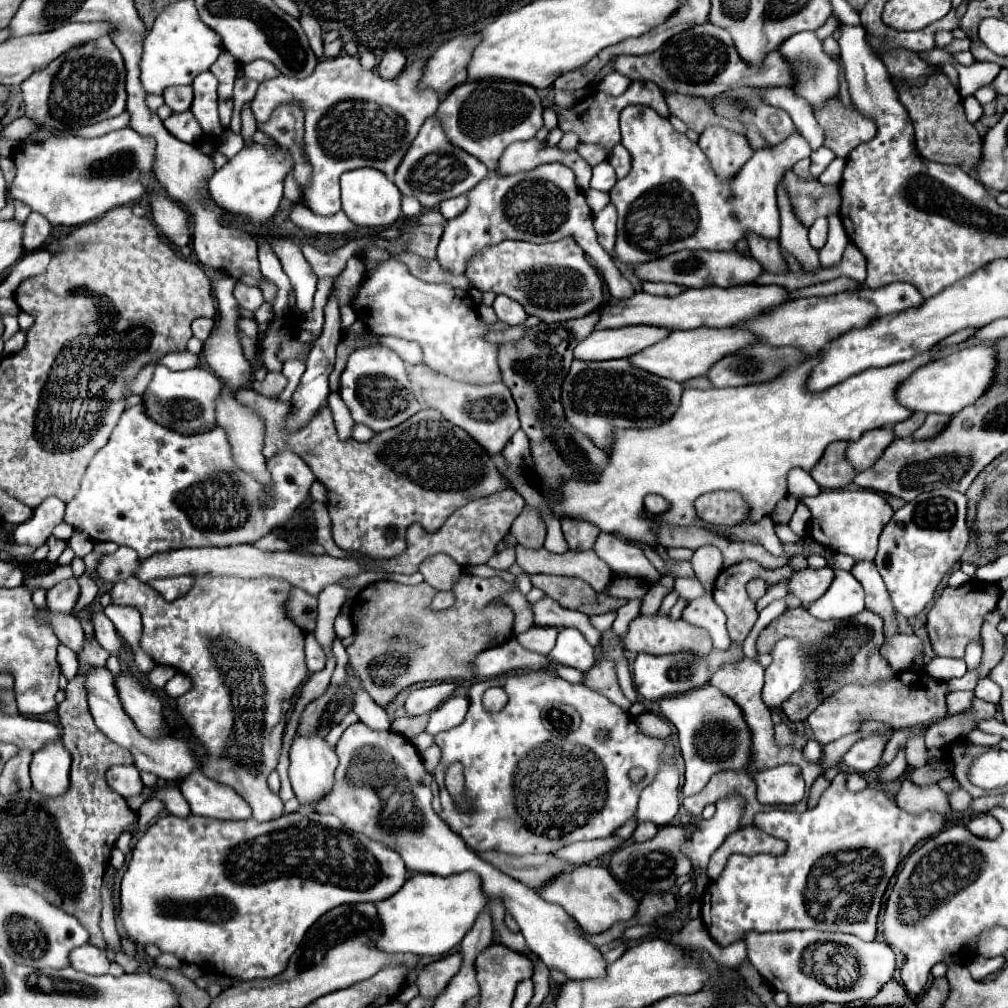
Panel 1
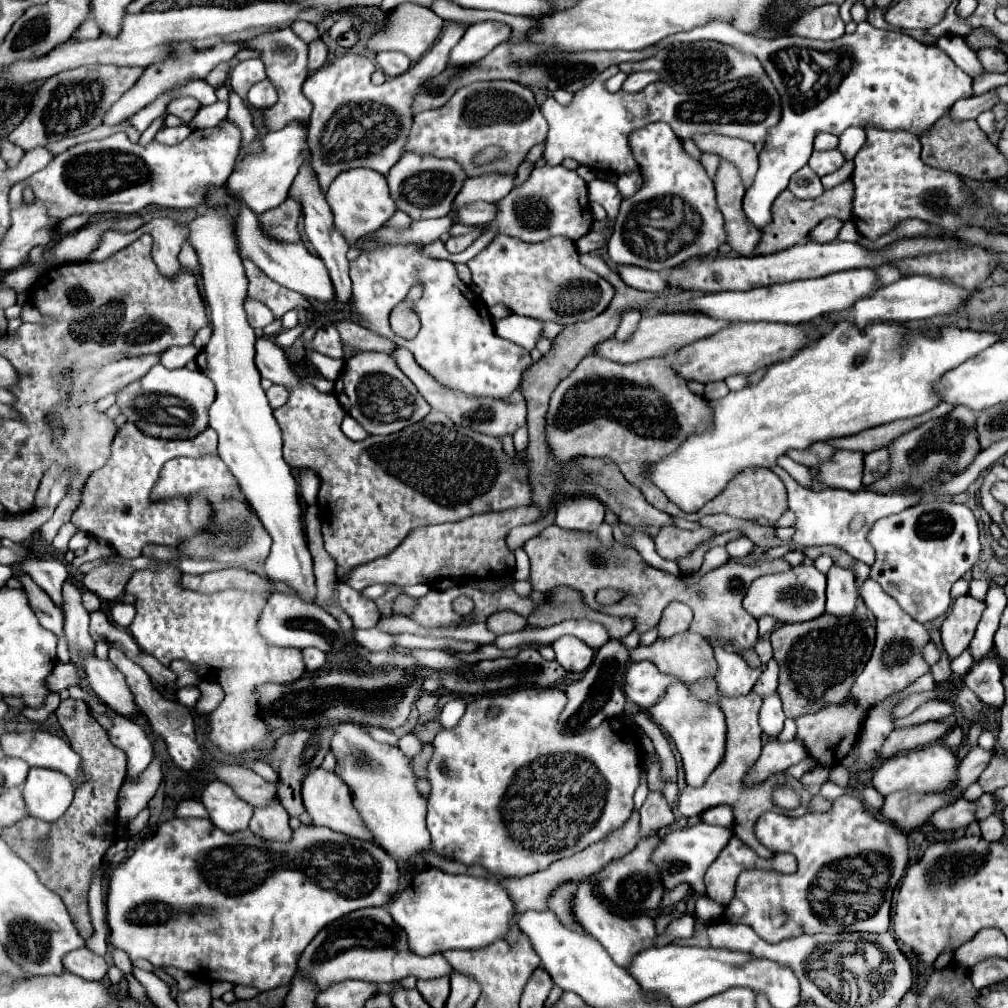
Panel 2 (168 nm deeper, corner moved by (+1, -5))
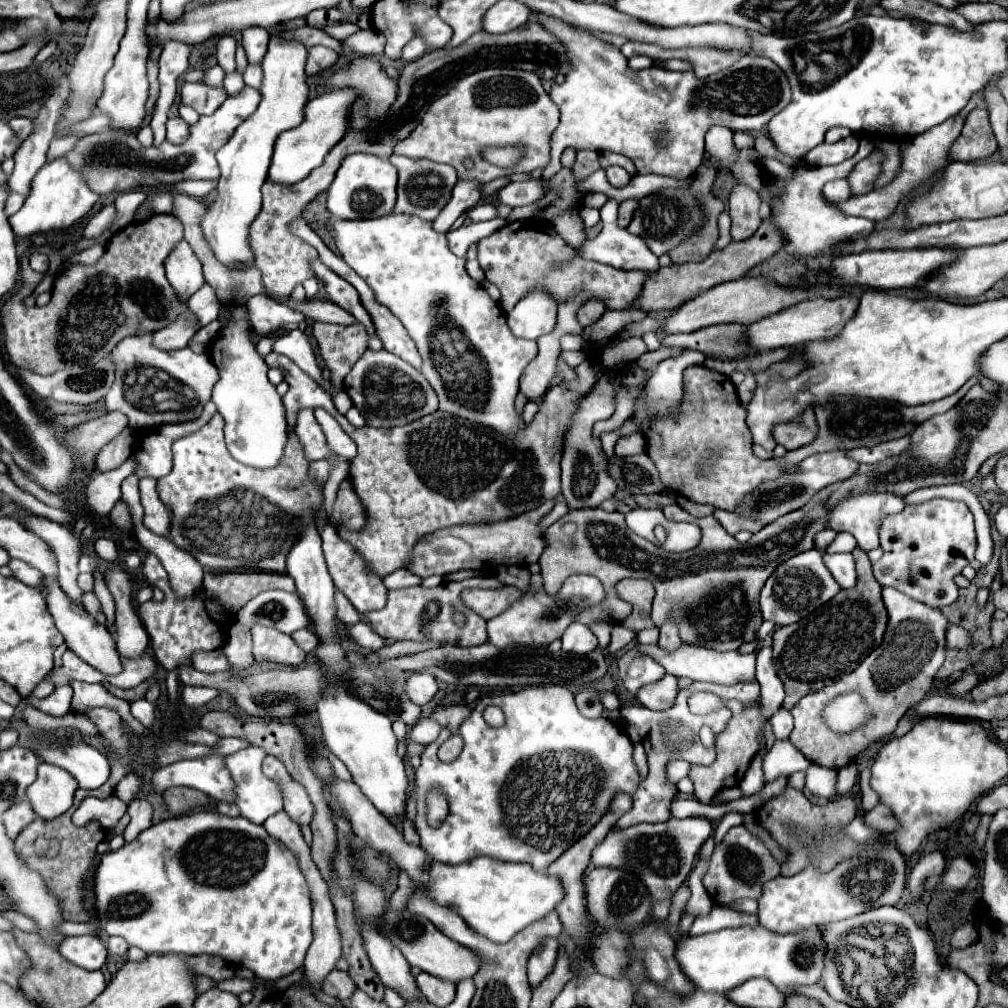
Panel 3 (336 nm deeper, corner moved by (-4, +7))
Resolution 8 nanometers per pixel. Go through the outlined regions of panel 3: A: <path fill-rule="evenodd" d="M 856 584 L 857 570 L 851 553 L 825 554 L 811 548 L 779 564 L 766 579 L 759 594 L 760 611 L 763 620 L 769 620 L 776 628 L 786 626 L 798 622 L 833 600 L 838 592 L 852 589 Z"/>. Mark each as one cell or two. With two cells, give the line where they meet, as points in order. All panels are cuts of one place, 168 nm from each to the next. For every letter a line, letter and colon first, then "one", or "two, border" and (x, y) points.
A: two, border (823, 552), (823, 563), (841, 590)

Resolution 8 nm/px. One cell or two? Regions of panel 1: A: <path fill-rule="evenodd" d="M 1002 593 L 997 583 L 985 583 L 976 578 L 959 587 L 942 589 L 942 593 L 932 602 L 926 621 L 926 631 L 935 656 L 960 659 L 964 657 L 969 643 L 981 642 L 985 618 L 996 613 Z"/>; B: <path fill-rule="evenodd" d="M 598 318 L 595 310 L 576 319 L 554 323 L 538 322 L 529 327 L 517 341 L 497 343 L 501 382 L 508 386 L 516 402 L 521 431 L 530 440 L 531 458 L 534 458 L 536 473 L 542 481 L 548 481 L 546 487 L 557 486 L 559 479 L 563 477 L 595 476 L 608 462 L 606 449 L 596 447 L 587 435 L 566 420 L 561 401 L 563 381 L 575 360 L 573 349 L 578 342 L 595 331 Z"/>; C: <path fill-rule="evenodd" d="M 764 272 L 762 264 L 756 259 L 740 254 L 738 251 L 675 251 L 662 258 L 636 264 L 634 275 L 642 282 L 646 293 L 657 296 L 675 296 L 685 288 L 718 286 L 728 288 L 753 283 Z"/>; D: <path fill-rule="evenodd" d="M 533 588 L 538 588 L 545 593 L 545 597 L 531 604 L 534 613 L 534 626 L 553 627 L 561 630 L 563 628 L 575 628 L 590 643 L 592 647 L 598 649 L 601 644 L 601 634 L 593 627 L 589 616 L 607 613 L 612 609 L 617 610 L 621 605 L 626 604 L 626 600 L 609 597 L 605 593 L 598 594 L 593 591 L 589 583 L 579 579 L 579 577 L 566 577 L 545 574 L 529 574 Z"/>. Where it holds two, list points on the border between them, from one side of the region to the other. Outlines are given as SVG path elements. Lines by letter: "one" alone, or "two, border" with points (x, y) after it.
A: one
B: one
C: two, border (642, 282), (646, 280), (676, 282), (684, 288)
D: two, border (545, 596), (550, 596), (567, 608), (580, 610), (589, 615)

